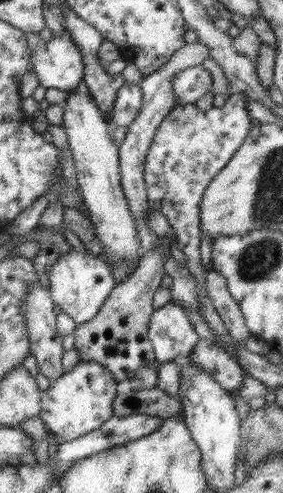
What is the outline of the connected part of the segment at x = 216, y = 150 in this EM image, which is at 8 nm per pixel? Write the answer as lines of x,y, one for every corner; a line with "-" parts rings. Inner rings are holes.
233,91
222,107
212,107
207,111
200,110
200,107
193,103
176,105
158,127
145,162
145,183
149,205
162,212
177,232
178,248
184,251
189,272
196,277
200,285
201,310
208,326
212,328
214,341
222,348
226,348
236,360
238,360
237,350
243,344
230,335
204,288
206,268
202,266
202,258
200,258
200,244
202,244
200,213
206,189
235,156
256,124
247,107
250,101
254,100
251,100
247,94

